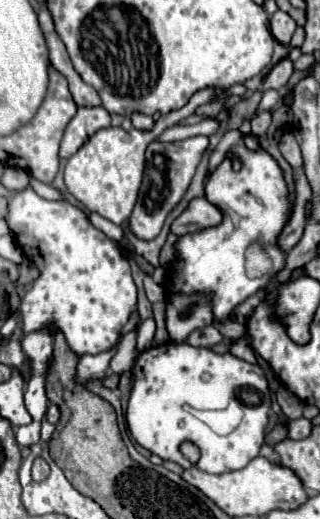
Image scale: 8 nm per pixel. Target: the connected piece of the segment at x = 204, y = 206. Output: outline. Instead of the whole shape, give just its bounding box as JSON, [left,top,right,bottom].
[171,198,223,236]

